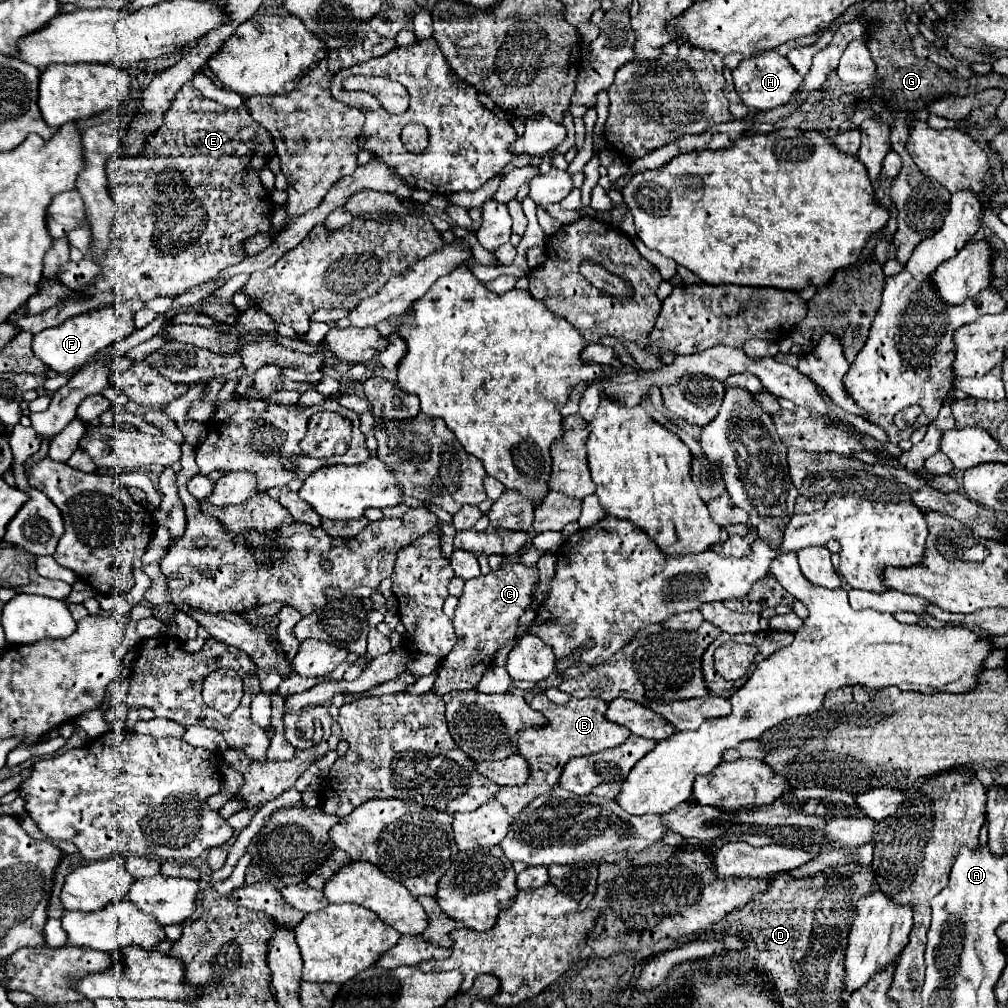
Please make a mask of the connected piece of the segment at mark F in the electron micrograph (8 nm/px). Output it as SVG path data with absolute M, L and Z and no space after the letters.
M112 304L106 308L98 308L94 312L78 314L64 324L56 328L46 328L40 334L34 334L34 354L48 364L54 372L68 372L76 366L82 366L90 356L94 356L98 350L104 350L116 340L122 340L130 336L136 330L134 326L134 312L128 310L124 304Z

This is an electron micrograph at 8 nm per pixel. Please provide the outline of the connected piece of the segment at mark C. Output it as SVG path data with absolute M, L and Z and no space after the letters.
M508 564L496 572L490 572L488 576L478 576L466 582L452 620L458 642L446 656L434 684L438 696L444 696L452 690L476 688L484 670L492 664L496 650L516 636L518 618L532 604L532 592L538 578L540 574L536 566L530 568L524 564Z

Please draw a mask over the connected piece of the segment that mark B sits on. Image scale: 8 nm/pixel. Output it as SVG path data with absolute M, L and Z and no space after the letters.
M536 694L534 708L550 718L550 726L522 730L522 734L518 734L518 752L530 764L530 782L526 786L516 786L516 788L502 786L502 790L496 794L496 800L502 802L508 814L514 816L518 816L518 812L524 810L530 800L534 800L538 794L546 794L560 780L562 768L570 758L604 752L608 748L620 746L630 736L630 732L624 726L606 720L608 704L602 698L582 698L582 700L570 698L568 704L558 706L550 702L544 694Z

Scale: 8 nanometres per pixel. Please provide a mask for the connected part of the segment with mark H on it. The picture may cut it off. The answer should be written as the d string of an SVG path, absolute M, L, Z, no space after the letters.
M776 50L744 58L742 64L736 70L732 70L732 76L734 76L734 88L736 88L738 96L742 98L742 104L746 104L748 108L754 108L754 110L770 110L770 108L788 104L792 100L794 92L802 84L802 76Z

